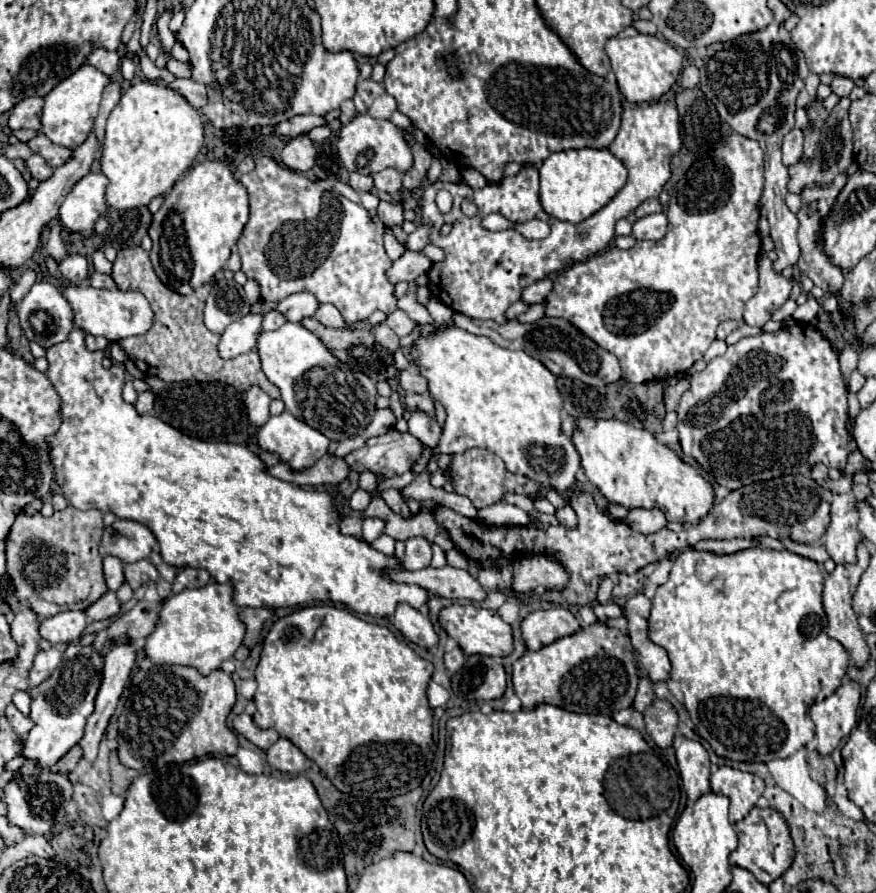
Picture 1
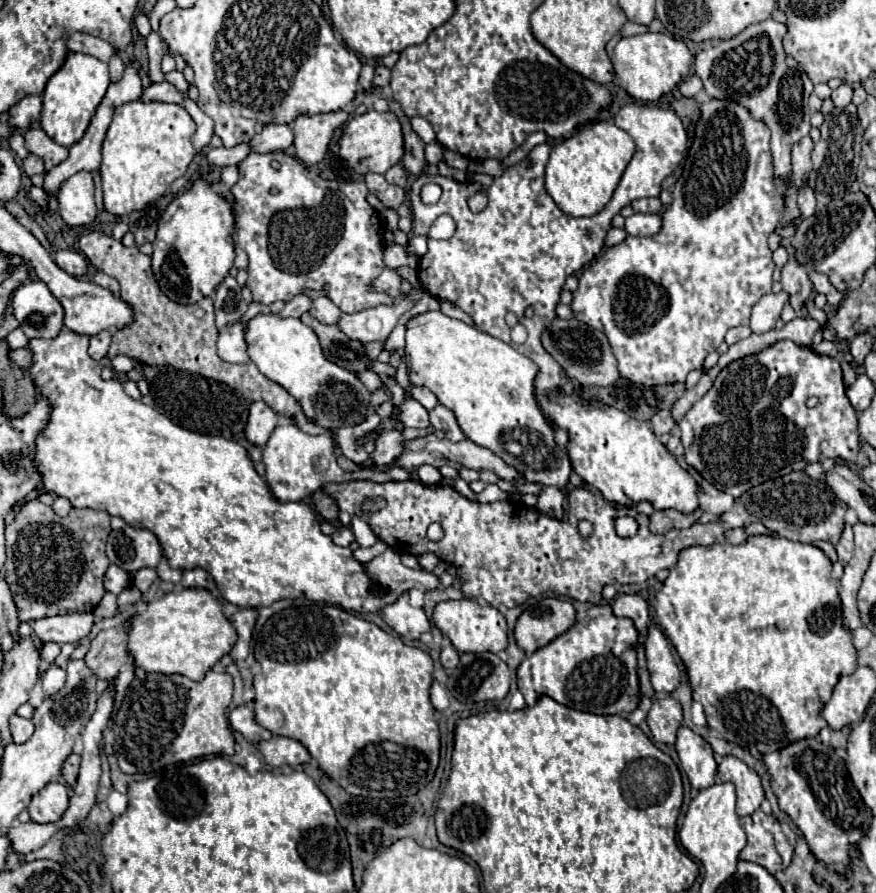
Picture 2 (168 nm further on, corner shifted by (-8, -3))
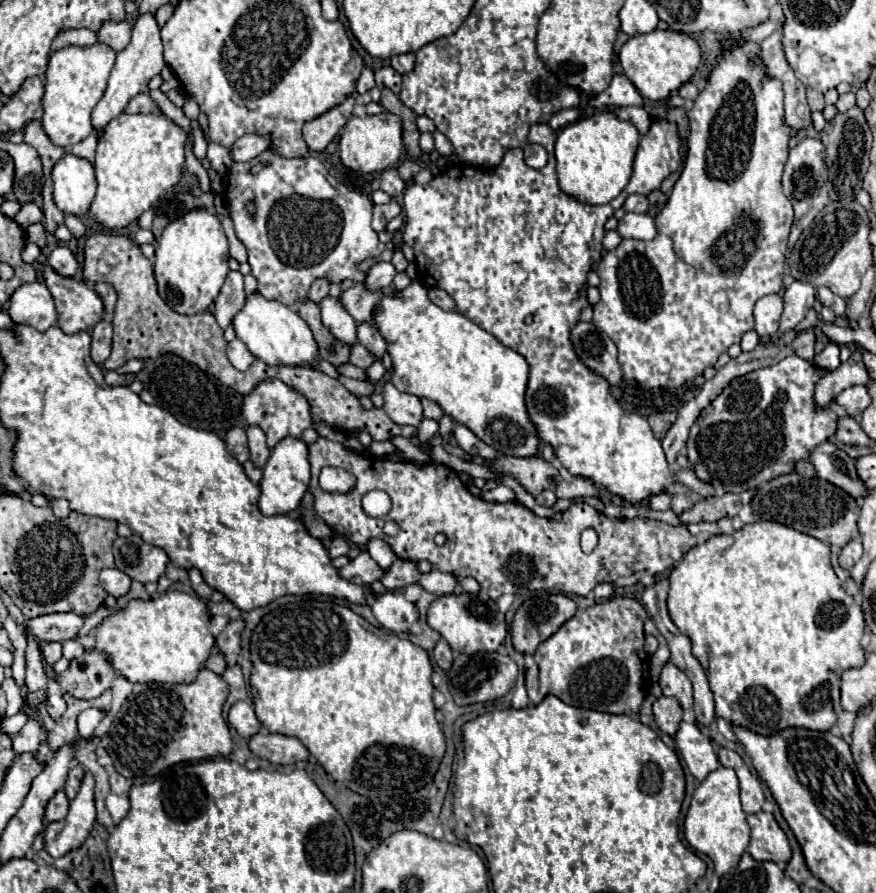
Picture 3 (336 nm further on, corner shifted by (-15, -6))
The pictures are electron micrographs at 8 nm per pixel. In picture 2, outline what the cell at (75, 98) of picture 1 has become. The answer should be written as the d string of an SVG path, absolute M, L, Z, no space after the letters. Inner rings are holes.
M69 53L65 63L49 77L49 83L43 91L43 111L41 111L41 129L59 145L71 147L85 133L97 105L101 103L107 87L109 87L109 67L105 61L93 55Z

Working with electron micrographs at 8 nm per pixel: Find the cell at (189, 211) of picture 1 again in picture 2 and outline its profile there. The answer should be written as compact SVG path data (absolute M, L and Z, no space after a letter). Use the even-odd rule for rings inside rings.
M197 179L191 189L187 189L185 193L179 193L171 201L171 205L163 213L161 223L157 227L157 237L153 241L153 255L151 255L153 275L157 279L157 285L171 301L181 305L193 305L201 297L209 297L217 289L217 285L225 279L225 275L233 267L233 259L235 259L235 241L233 241L235 227L233 225L235 225L233 205L225 201L223 197L219 197L205 179Z

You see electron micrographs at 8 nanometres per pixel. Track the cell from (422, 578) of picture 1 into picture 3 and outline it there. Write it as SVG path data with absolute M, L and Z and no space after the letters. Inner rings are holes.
M364 550L348 566L344 566L340 570L340 576L346 578L346 580L350 580L350 582L356 582L356 584L372 584L376 580L382 580L384 570Z

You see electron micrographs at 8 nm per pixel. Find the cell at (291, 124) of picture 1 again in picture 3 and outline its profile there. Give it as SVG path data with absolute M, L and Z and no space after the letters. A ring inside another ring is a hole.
M246 134L246 136L242 136L236 142L236 146L232 148L232 152L234 152L234 160L236 162L248 162L248 160L260 156L262 152L266 152L268 148L272 148L272 138L270 136Z

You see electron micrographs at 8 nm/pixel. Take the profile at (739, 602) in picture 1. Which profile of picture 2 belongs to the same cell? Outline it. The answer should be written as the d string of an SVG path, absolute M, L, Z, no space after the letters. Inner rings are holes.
M753 535L747 537L747 541L741 545L715 543L711 547L703 547L703 545L687 547L685 551L681 551L677 565L669 569L669 577L663 581L663 587L657 593L655 611L665 637L671 641L671 645L675 647L679 659L687 669L689 683L693 689L693 699L703 703L705 707L709 727L717 729L721 735L737 735L735 739L741 747L749 745L755 747L759 753L779 751L797 739L815 737L827 723L821 715L823 701L811 679L823 679L829 671L845 671L845 675L851 675L857 669L857 649L851 643L851 631L843 627L841 599L837 593L837 585L831 577L831 561L819 547L811 543L789 541L785 537L773 537L773 535Z

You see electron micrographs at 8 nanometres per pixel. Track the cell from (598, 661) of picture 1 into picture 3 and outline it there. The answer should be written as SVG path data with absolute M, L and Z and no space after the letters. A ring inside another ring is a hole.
M618 596L580 610L534 654L540 668L540 694L552 694L576 708L636 716L650 690L650 660L644 652L646 618L640 602Z

